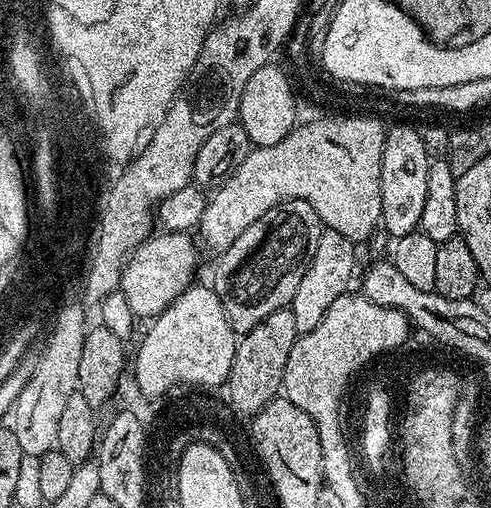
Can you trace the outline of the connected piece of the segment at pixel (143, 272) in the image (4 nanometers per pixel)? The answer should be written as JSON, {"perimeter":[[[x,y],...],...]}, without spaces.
{"perimeter":[[[183,231],[154,234],[129,259],[127,269],[123,269],[119,290],[123,297],[127,297],[127,305],[131,305],[131,313],[138,320],[152,321],[162,315],[194,282],[197,247],[192,237]]]}

